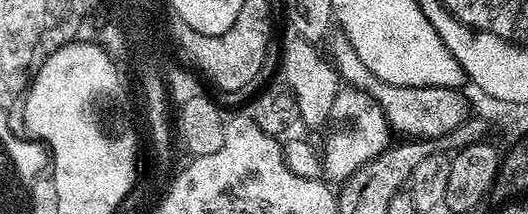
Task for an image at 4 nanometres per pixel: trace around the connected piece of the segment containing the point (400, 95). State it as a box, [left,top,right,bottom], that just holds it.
[325,32,469,140]

